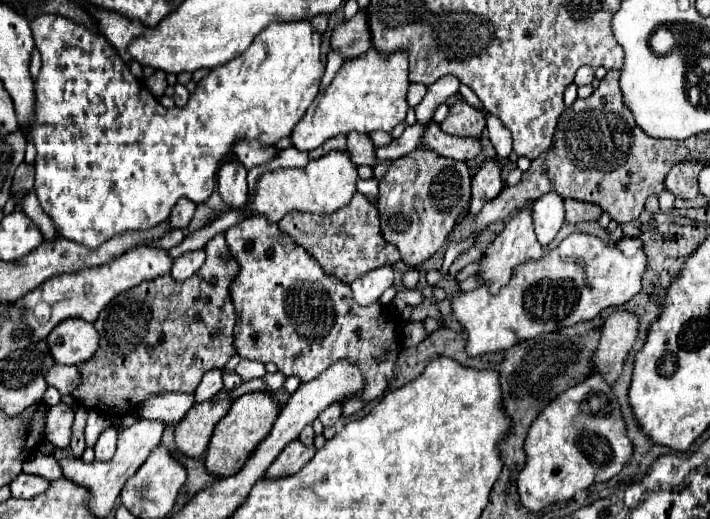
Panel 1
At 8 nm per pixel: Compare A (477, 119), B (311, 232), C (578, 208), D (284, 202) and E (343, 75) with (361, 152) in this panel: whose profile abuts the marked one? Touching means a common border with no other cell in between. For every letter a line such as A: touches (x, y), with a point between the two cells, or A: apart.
A: apart
B: apart
C: apart
D: touches (351, 158)
E: touches (359, 132)

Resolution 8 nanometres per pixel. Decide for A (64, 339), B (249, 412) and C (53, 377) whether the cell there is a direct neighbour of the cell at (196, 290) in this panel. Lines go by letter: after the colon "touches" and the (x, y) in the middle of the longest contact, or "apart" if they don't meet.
A: touches (98, 344)
B: apart
C: touches (80, 380)

